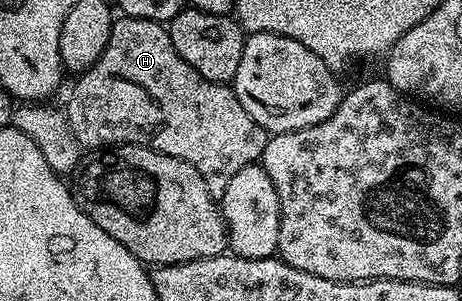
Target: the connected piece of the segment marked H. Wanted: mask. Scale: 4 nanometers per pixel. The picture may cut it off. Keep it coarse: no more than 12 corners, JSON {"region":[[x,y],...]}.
{"region":[[115,17],[64,109],[79,147],[149,146],[216,200],[268,131]]}

